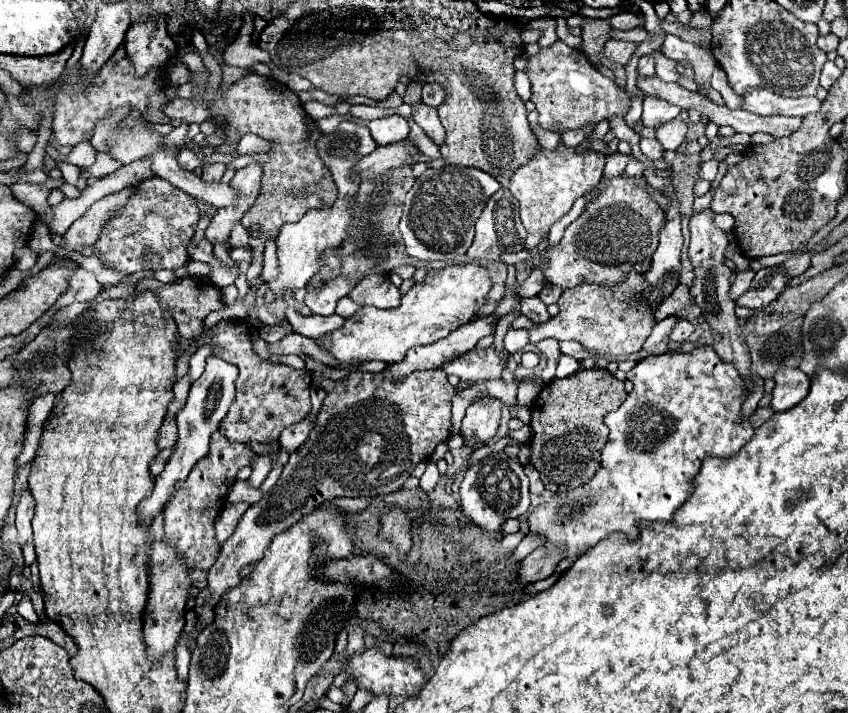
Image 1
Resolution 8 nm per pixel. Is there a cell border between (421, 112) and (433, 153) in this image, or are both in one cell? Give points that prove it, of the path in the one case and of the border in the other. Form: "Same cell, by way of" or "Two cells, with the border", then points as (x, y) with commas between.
Two cells, with the border (412, 119), (440, 147)

